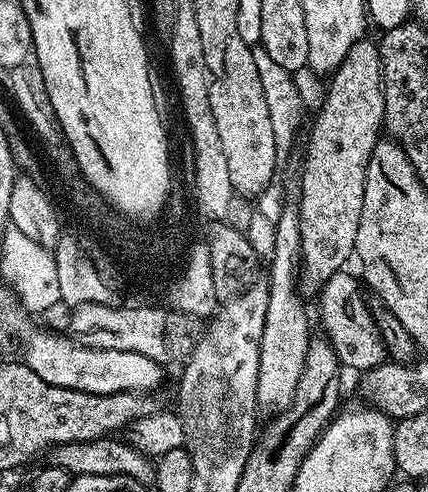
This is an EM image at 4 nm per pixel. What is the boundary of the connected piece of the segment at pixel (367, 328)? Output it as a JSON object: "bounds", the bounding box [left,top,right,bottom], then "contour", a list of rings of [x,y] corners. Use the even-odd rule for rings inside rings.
{"bounds":[316,271,388,371],"contour":[[[350,271],[332,275],[332,279],[324,283],[322,292],[316,298],[316,304],[318,304],[318,313],[322,316],[322,329],[326,332],[323,333],[325,340],[329,341],[336,351],[339,366],[346,368],[347,365],[350,369],[365,371],[383,364],[388,356],[380,331],[373,321],[371,306],[368,300],[366,301],[367,294],[359,278],[355,274],[354,277]]]}

